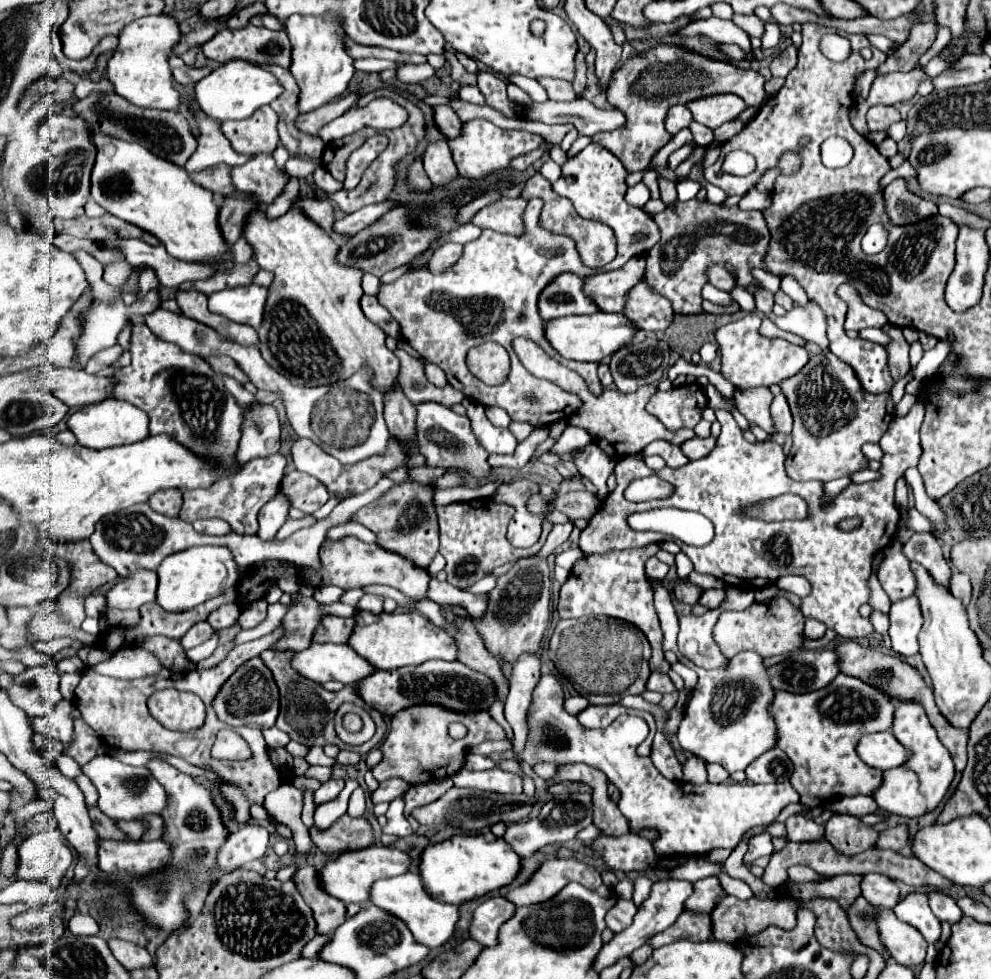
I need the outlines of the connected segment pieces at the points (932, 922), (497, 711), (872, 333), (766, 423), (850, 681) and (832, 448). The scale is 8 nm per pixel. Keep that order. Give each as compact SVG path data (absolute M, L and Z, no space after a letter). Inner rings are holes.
M909 893L903 899L899 899L899 903L893 907L893 911L901 921L905 921L921 931L921 935L927 939L928 943L925 963L934 962L938 955L934 944L941 935L941 923L931 913L931 909L927 905L927 895Z
M498 700L491 706L491 709L489 709L489 711L491 711L491 716L493 717L493 719L495 719L495 721L497 721L497 723L499 723L501 727L503 727L506 736L512 738L513 737L512 728L510 727L504 716L505 706L504 704L505 704L504 700Z
M866 328L859 331L858 337L882 345L889 343L889 336L882 329Z
M755 387L755 389L749 389L749 391L735 389L735 393L733 393L733 401L735 401L739 413L747 421L757 423L769 435L773 433L771 415L769 415L769 403L771 403L771 399L773 399L771 391L763 389L763 387Z
M839 673L827 687L811 693L787 693L787 691L773 691L773 699L769 703L769 715L773 717L775 723L775 733L777 733L777 745L789 755L789 759L795 765L795 771L791 775L791 787L801 797L803 805L817 807L823 805L823 801L829 801L839 795L871 795L875 787L881 785L881 773L879 769L869 769L857 753L855 745L863 737L863 733L873 733L873 731L887 731L893 721L893 711L895 703L887 699L881 691L873 689L871 685Z
M831 351L813 355L799 375L779 385L793 413L793 445L785 461L787 475L793 481L831 481L869 467L861 447L865 443L877 443L887 431L893 419L889 411L889 393L871 395L863 391L855 379L855 371L837 355L831 355Z

